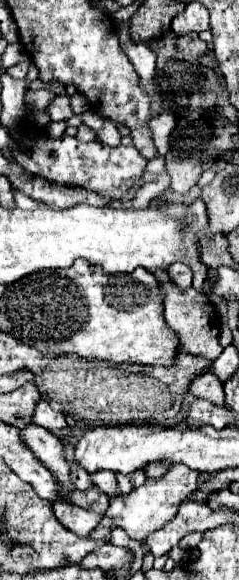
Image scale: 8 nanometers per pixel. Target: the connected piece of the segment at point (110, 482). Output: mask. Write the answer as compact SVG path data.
M98 472L98 476L90 476L90 478L94 480L94 484L96 484L110 500L116 498L116 488L118 488L118 484L116 484L114 472Z

